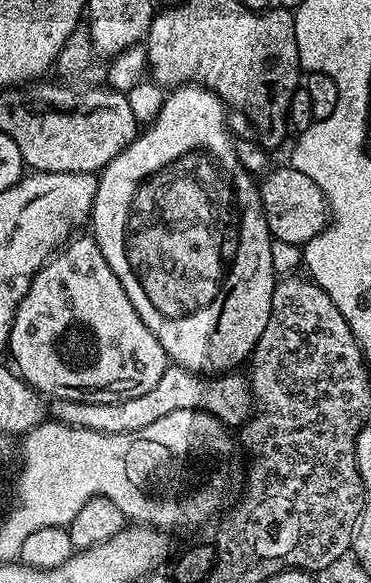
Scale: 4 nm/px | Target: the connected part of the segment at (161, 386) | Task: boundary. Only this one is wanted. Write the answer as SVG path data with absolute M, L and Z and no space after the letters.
M170 363L167 364L164 375L160 375L159 381L150 390L144 391L144 395L136 395L136 399L124 399L116 403L84 403L60 397L49 402L48 413L53 420L65 425L100 431L104 435L144 431L144 427L164 419L164 415L172 415L172 411L193 409L220 419L227 427L241 427L252 416L252 398L250 382L240 374L241 372L231 371L221 375L203 375Z

